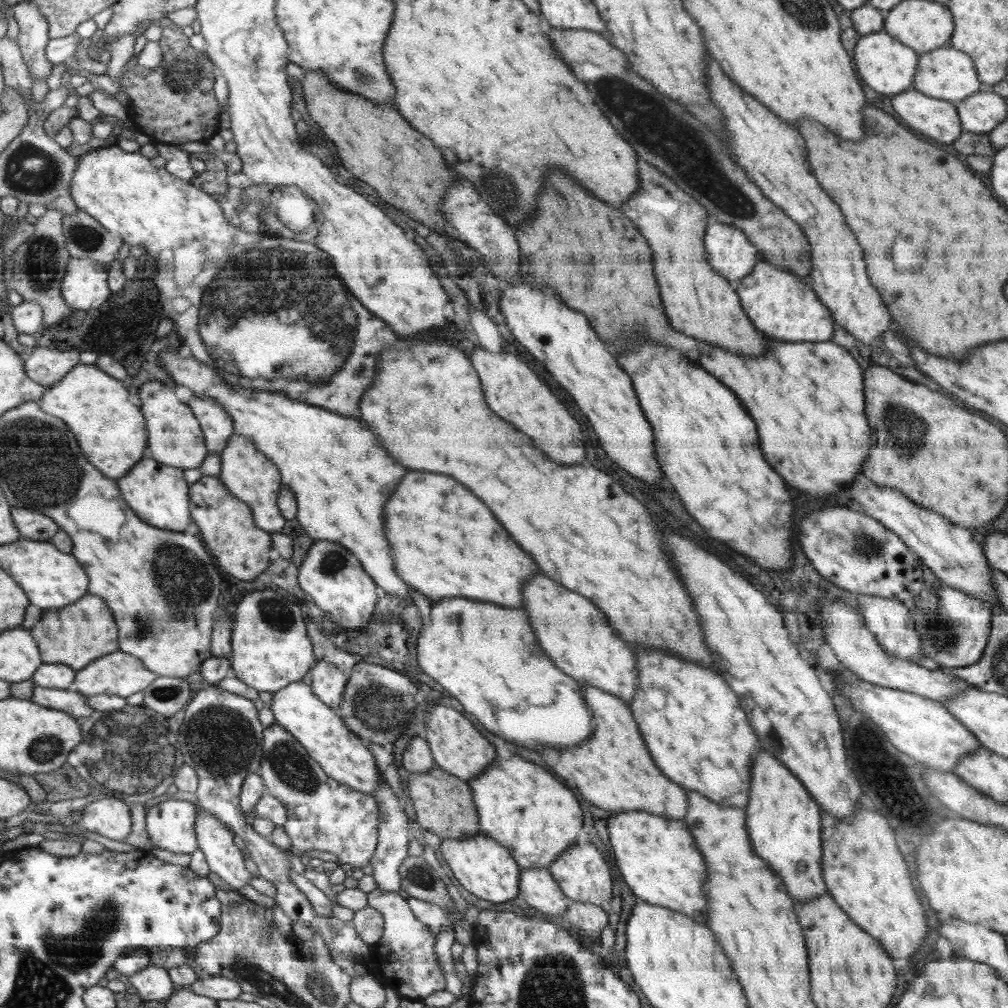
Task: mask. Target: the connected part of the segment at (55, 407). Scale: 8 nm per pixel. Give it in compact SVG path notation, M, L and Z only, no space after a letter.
M78 363L60 382L45 390L40 408L72 426L84 454L104 470L110 478L122 478L144 458L146 450L146 420L136 404L128 400L124 384L94 365Z

